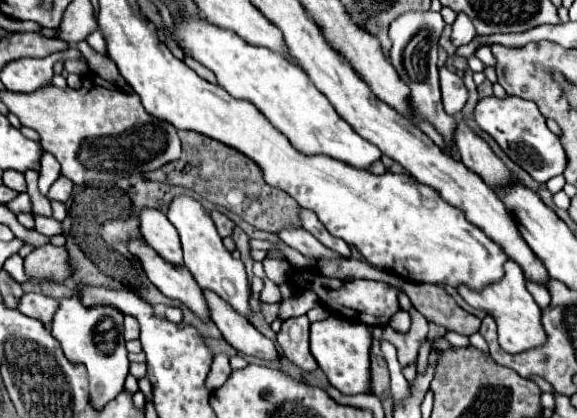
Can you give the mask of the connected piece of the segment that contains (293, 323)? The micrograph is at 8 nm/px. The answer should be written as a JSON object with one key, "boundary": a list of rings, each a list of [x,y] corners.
{"boundary":[[[302,315],[286,319],[278,331],[278,343],[284,351],[284,357],[296,363],[302,371],[314,371],[318,367],[308,347],[308,329],[310,321],[306,315]]]}

